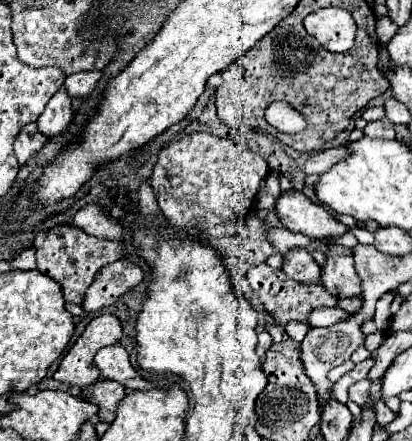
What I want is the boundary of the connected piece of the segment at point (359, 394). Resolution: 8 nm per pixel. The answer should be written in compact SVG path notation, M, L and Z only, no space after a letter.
M360 380L360 382L352 384L350 390L348 390L350 400L352 400L352 402L358 402L358 404L364 404L366 394L368 394L368 388L370 388L370 380Z

